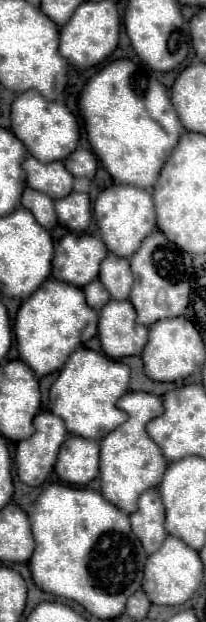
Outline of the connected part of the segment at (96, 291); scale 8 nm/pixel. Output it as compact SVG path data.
M93 280L91 284L87 284L87 288L83 288L83 292L85 292L85 296L87 296L87 304L89 304L95 312L99 312L99 310L111 300L109 292L103 288L103 284L101 284L99 280Z

